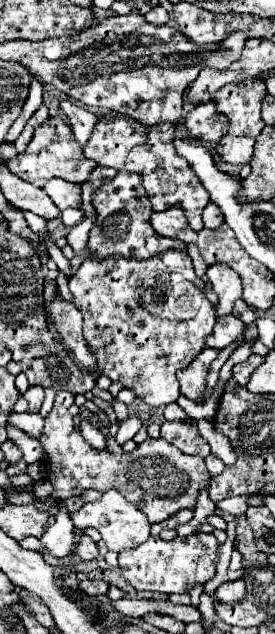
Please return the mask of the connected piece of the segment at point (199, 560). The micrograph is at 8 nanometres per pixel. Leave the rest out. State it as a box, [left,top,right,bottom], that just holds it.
[118,534,218,594]

